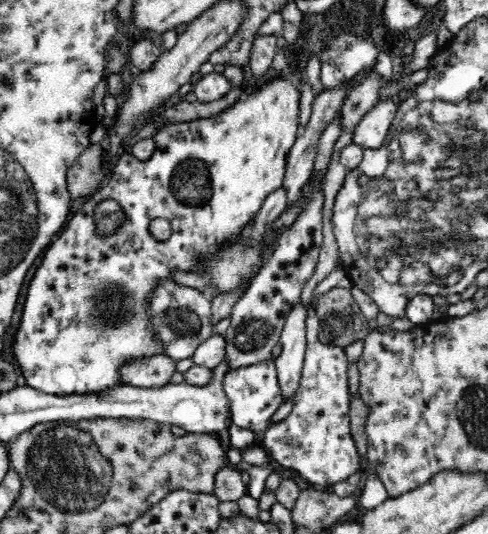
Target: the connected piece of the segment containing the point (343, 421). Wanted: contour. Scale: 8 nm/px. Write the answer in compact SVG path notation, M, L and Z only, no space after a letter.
M313 302L306 305L304 317L306 350L300 385L294 394L289 415L268 427L259 436L258 443L270 458L290 469L311 484L332 485L364 471L362 456L351 436L349 410L352 394L347 378L347 355L339 346L329 346L318 341L320 322Z

